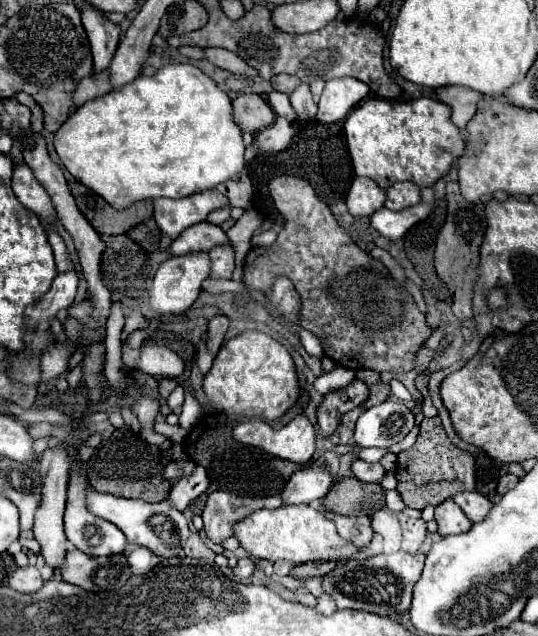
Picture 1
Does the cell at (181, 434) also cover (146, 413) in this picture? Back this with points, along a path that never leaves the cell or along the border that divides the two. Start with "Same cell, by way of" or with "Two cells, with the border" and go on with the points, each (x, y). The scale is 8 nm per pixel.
Two cells, with the border (156, 422), (154, 423), (154, 430), (158, 434), (165, 436), (167, 441)

